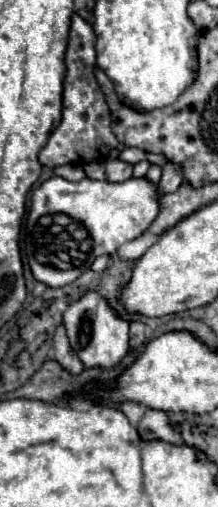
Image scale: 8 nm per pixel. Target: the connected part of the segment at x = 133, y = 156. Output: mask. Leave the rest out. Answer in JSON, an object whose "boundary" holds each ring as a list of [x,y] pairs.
{"boundary":[[[124,148],[122,152],[120,152],[120,156],[118,156],[122,162],[128,162],[128,164],[136,164],[136,162],[140,162],[140,160],[144,160],[146,158],[146,152],[144,150],[140,150],[140,148]]]}

